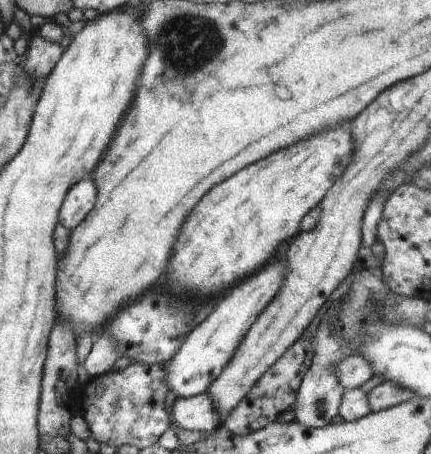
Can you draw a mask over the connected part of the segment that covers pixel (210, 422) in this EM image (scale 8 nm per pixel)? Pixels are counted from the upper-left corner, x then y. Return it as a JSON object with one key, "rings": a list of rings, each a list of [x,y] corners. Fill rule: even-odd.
{"rings":[[[207,393],[177,398],[170,413],[170,420],[177,428],[197,432],[218,428],[221,422],[215,404]]]}

